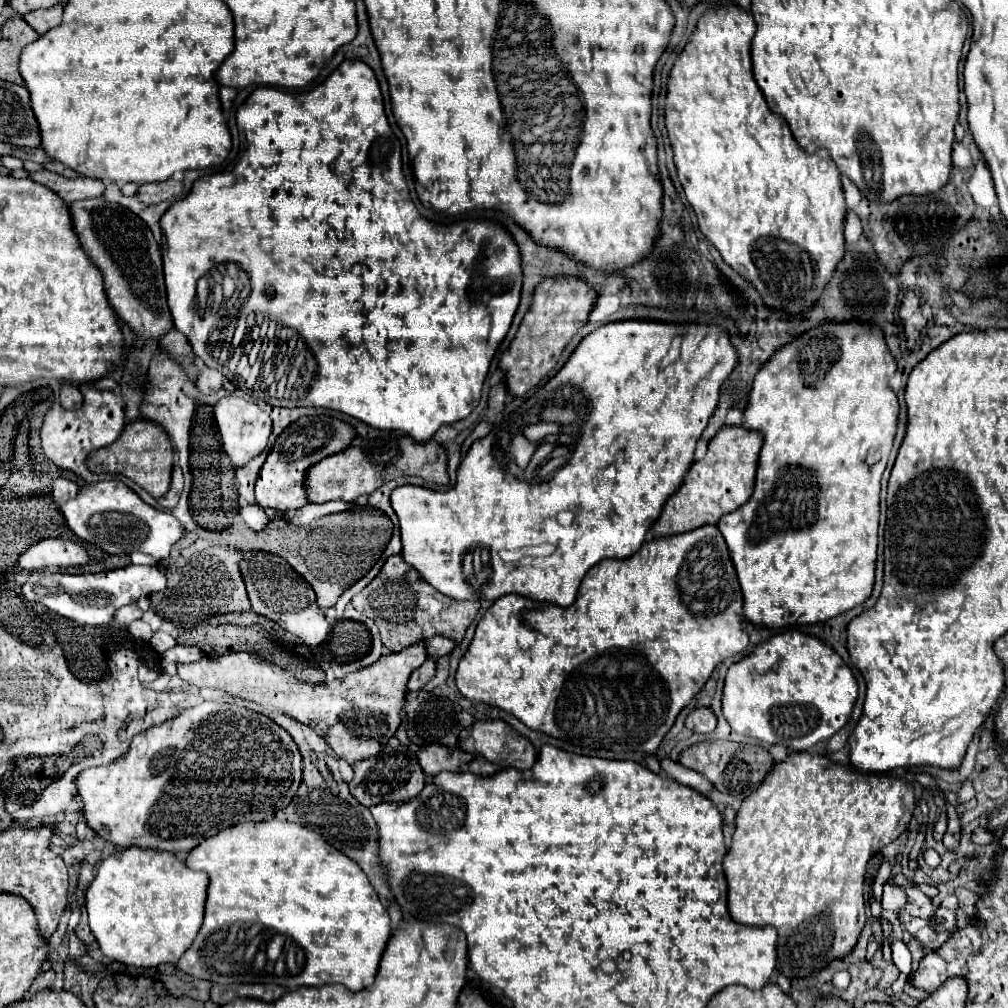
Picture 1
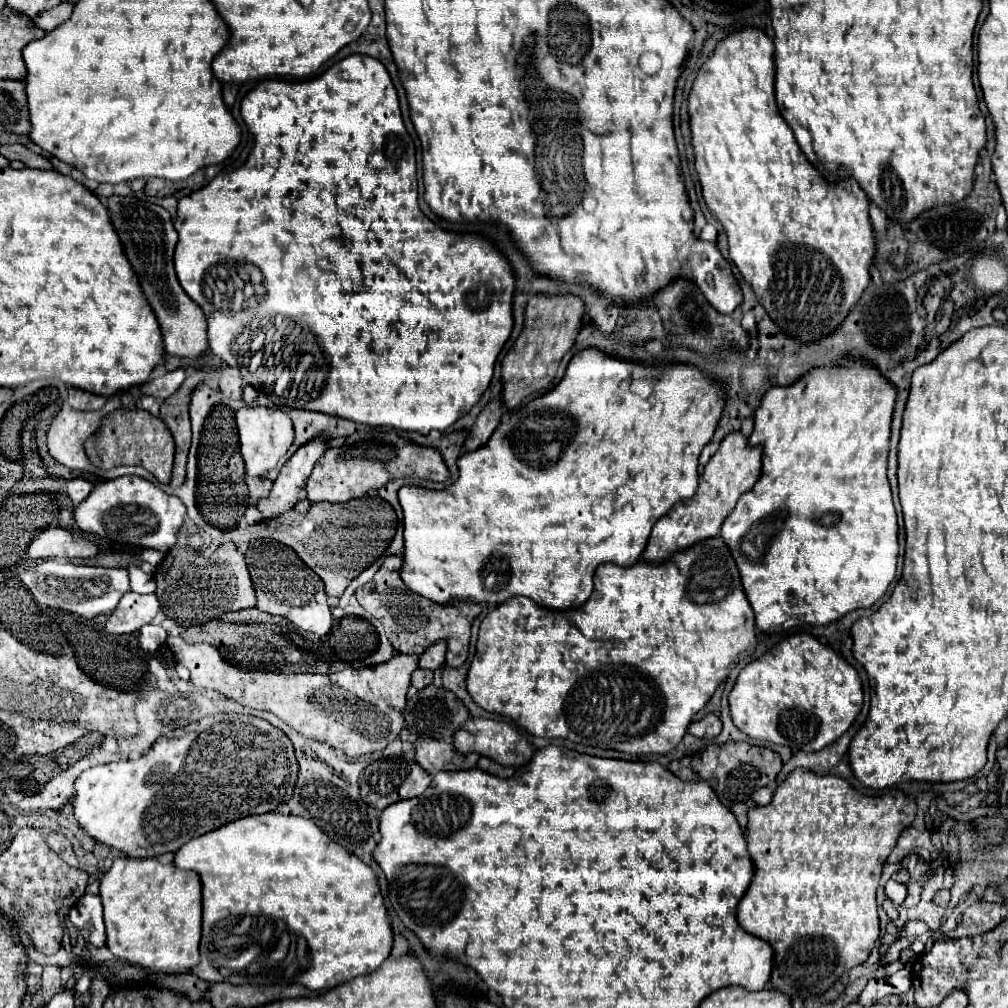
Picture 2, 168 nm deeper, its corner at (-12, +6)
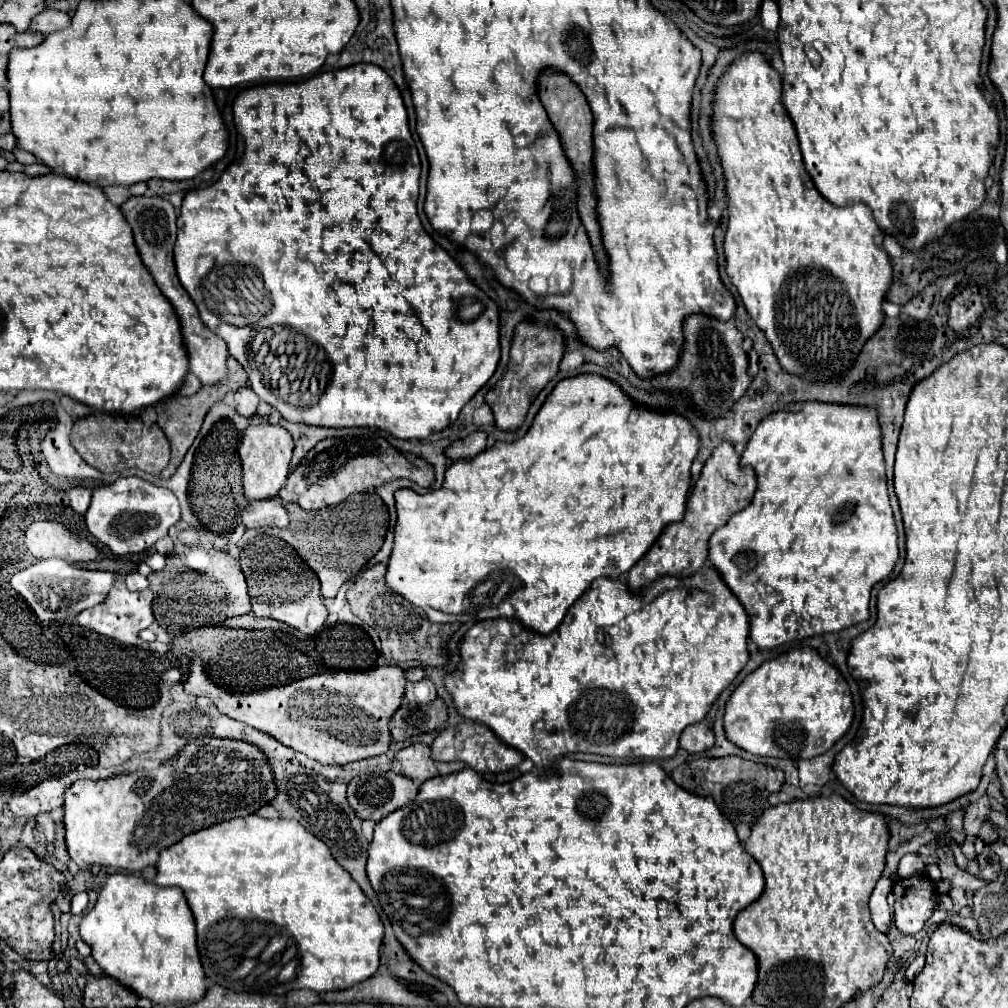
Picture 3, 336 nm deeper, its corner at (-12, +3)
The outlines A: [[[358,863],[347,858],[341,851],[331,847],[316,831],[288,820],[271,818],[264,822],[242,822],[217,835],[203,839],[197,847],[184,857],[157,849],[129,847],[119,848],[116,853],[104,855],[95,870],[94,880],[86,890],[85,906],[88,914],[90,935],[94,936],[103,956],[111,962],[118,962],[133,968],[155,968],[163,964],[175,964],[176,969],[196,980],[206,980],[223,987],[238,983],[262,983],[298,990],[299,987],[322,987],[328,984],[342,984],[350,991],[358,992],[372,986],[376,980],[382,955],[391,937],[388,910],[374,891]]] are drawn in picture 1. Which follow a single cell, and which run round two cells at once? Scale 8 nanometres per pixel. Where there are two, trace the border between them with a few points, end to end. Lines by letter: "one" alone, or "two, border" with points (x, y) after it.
A: two, border (183, 857), (187, 866), (204, 871), (208, 882), (199, 929), (190, 946), (174, 963)

